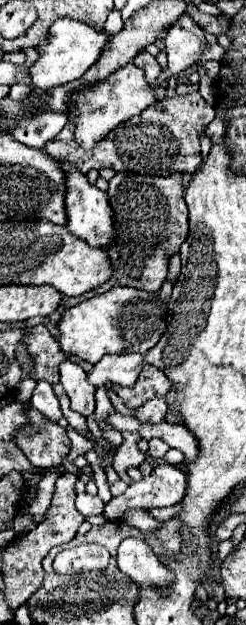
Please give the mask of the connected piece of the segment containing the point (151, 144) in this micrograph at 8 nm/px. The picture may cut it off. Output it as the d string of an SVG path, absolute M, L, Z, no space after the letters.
M200 92L188 96L164 98L156 106L148 106L140 116L130 118L122 126L116 126L98 146L82 150L74 142L74 126L68 122L62 132L44 146L44 150L56 160L72 162L82 174L96 168L114 168L116 172L134 172L148 176L170 176L174 172L194 174L202 162L200 156L200 134L214 120L216 110L210 106Z

